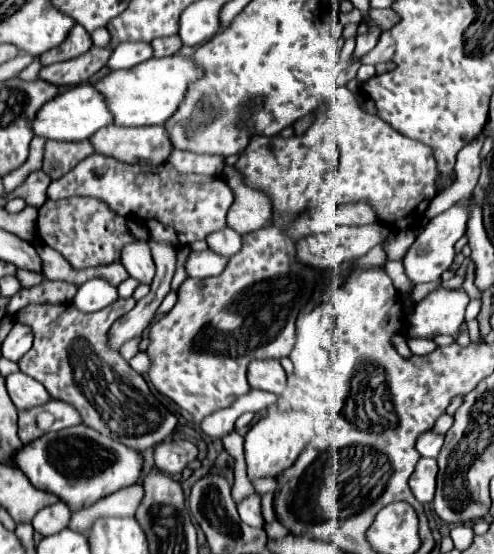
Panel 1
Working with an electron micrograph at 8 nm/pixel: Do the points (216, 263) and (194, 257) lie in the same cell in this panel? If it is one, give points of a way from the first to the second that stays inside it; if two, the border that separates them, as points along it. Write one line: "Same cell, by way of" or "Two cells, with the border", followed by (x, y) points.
Same cell, by way of (205, 263)

